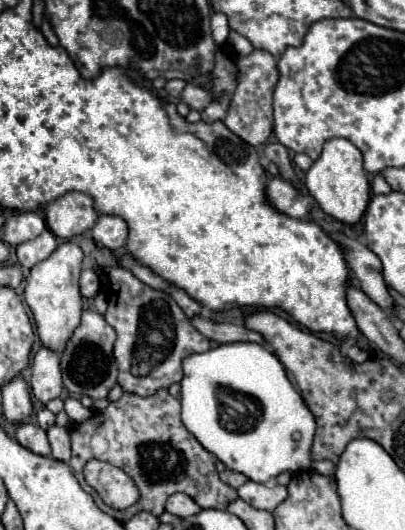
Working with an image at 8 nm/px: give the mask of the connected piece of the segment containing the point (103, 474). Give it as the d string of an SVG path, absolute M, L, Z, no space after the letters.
M91 459L85 465L83 475L104 503L116 510L131 507L139 499L139 489L133 483L133 479L123 469L107 463L107 461Z

